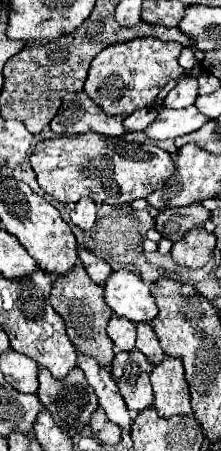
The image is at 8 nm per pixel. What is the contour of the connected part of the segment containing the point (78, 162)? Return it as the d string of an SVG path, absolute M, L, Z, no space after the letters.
M97 133L41 141L29 163L41 189L59 203L77 203L81 197L91 197L95 203L125 205L133 199L151 195L175 173L175 161L167 151L155 145Z

